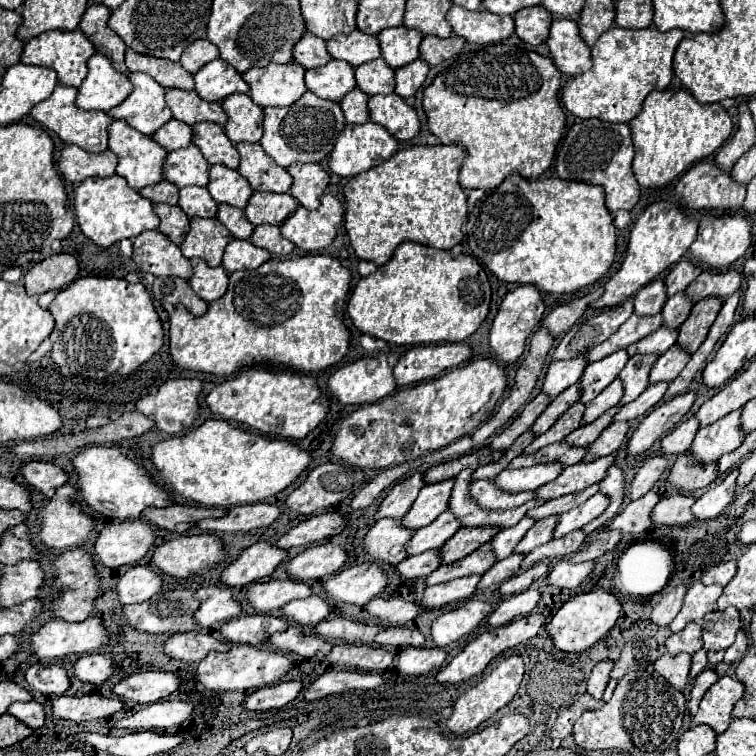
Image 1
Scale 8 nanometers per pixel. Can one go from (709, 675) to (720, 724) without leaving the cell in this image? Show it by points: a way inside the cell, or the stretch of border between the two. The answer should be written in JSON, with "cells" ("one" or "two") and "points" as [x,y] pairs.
{"cells":"two","points":[[693,717],[698,712],[700,701],[707,693],[707,690],[710,690],[720,677]]}

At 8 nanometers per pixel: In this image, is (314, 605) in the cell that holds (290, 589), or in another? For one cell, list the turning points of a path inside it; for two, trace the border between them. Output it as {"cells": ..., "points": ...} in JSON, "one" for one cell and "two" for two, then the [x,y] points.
{"cells":"two","points":[[282,609],[283,606],[291,602],[291,600],[308,598],[309,596],[311,596],[311,594],[314,594],[316,591]]}

